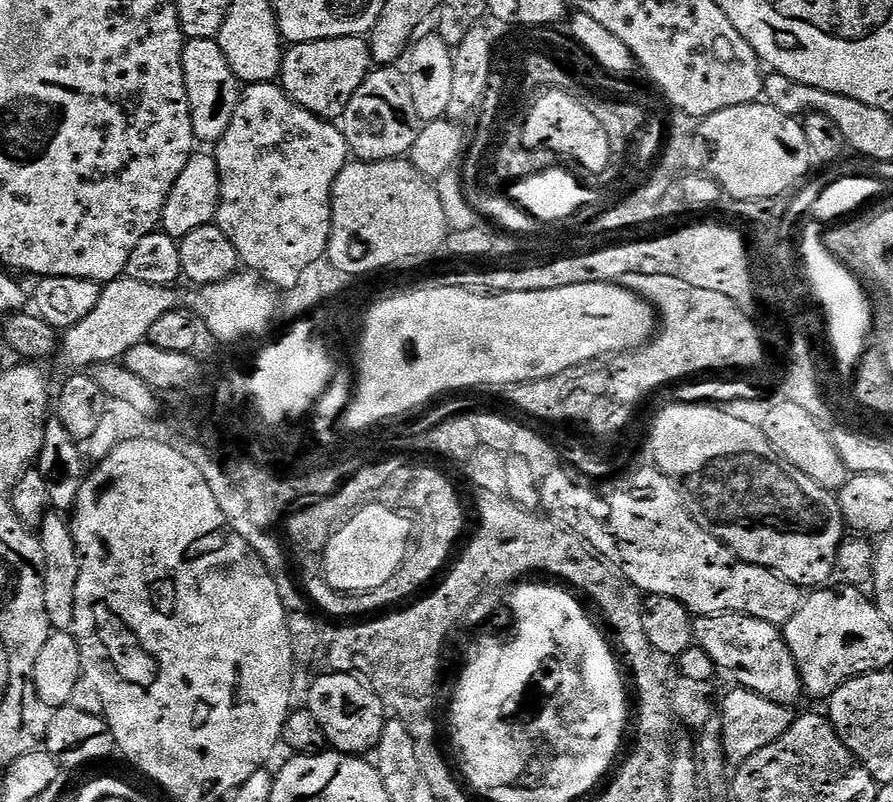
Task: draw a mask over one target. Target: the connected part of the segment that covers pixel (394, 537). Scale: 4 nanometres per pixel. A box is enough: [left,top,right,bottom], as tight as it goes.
[322,503,413,588]

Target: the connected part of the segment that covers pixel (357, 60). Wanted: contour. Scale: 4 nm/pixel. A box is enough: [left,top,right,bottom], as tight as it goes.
[278,36,374,122]

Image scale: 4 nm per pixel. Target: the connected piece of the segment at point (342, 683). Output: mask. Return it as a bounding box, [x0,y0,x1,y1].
[306,671,386,756]

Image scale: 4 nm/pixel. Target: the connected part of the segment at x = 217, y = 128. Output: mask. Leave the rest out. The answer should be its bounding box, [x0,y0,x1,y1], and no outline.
[182,40,241,146]

